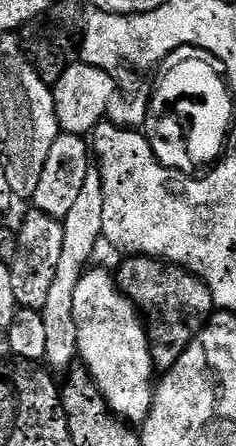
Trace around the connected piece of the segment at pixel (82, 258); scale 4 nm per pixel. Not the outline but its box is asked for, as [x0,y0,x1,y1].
[42,168,105,367]

